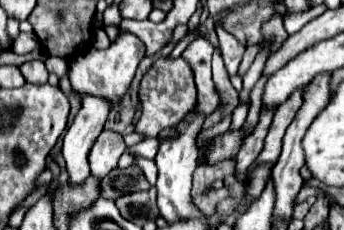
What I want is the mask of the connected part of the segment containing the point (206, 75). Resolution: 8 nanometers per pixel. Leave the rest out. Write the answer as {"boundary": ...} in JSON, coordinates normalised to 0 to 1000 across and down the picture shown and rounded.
{"boundary":[[[581,157],[529,235],[564,317],[567,370],[576,383],[576,478],[587,478],[593,496],[616,496],[622,461],[634,461],[634,409],[622,409],[610,304],[622,217],[610,174]]]}

